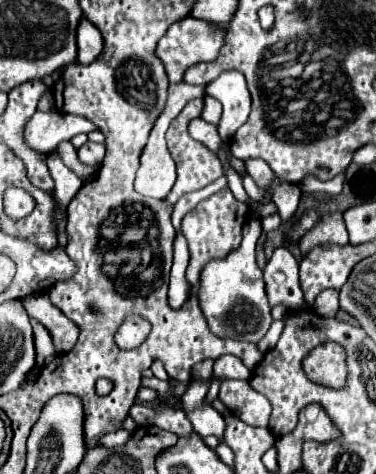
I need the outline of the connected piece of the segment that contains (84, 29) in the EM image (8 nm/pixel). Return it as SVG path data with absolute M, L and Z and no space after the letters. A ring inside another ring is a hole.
M83 17L77 27L77 61L83 65L93 63L101 53L101 49L103 49L103 37L99 29Z

